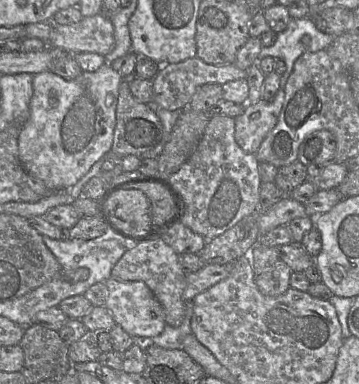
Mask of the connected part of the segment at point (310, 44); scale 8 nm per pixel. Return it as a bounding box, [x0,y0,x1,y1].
[259,17,335,89]

